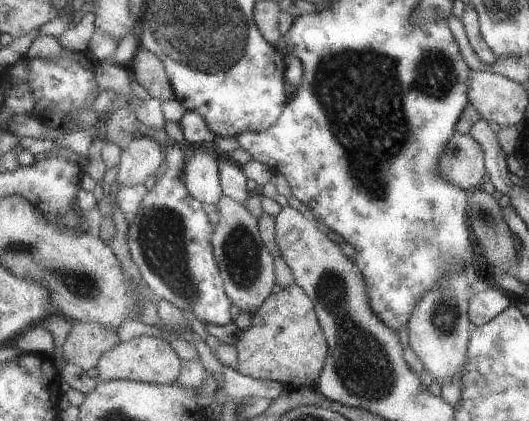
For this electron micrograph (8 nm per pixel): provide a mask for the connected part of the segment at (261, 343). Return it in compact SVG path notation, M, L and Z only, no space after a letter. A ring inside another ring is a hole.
M296 282L271 296L252 314L252 325L242 329L240 341L228 357L237 360L235 370L250 377L277 381L286 388L315 387L328 360L328 338L321 328L314 300Z

